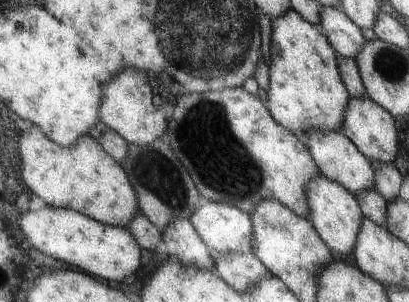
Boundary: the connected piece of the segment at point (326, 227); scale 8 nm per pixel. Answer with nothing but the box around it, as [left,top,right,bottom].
[307,174,364,255]

